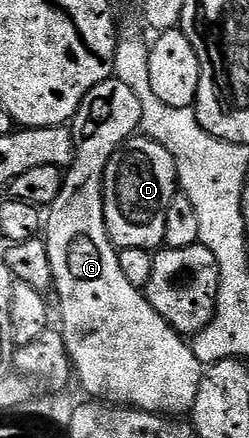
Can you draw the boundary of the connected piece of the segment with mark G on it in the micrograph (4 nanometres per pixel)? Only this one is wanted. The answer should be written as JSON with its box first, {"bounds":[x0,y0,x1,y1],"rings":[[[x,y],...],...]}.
{"bounds":[43,78,203,414],"rings":[[[110,78],[99,83],[88,91],[80,103],[79,110],[73,116],[71,121],[70,132],[75,142],[75,154],[73,160],[65,172],[65,181],[59,190],[59,198],[50,204],[47,209],[47,219],[43,224],[43,239],[47,246],[47,254],[51,254],[51,270],[53,271],[53,288],[57,292],[57,304],[61,307],[61,324],[59,330],[63,334],[63,342],[67,342],[67,354],[69,361],[73,363],[73,371],[76,379],[81,379],[81,384],[90,392],[90,397],[98,401],[112,404],[114,406],[128,406],[131,408],[140,408],[143,412],[155,412],[158,414],[181,414],[177,412],[188,413],[195,402],[195,394],[199,394],[199,386],[203,375],[203,366],[199,358],[195,358],[190,341],[181,333],[177,332],[170,326],[164,318],[151,306],[151,302],[145,297],[144,291],[131,282],[123,275],[123,269],[119,266],[117,257],[118,249],[115,247],[113,240],[109,236],[109,231],[105,225],[105,172],[109,165],[110,159],[117,152],[117,149],[130,139],[140,127],[142,120],[142,107],[139,98],[133,90],[122,80]]]}

